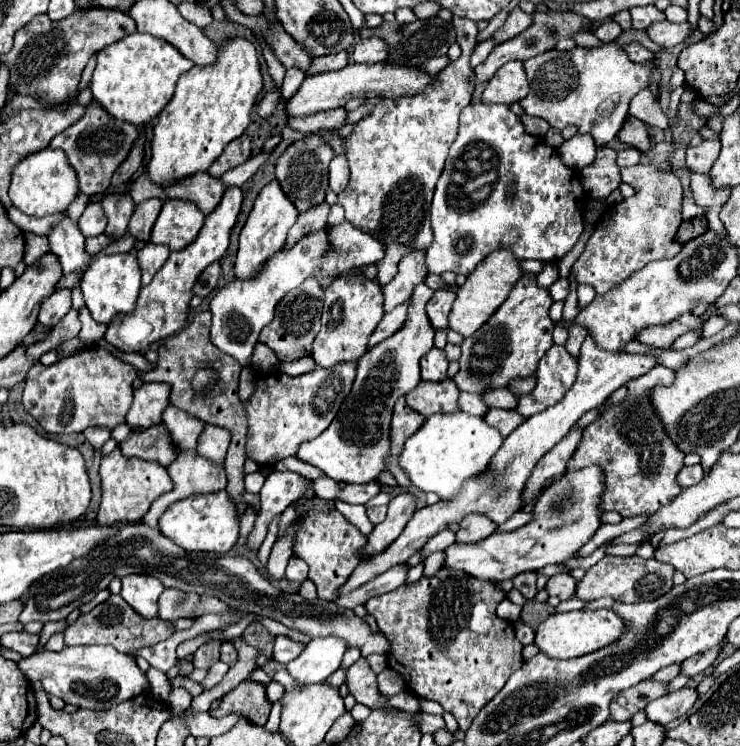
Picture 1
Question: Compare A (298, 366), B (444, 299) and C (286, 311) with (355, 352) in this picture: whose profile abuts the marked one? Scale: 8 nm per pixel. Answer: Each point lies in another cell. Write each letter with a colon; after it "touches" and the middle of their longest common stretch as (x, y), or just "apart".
A: touches (314, 360)
B: apart
C: touches (320, 322)

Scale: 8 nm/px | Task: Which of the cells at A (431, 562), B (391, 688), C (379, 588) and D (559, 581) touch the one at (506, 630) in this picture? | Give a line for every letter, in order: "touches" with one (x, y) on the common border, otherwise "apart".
A: touches (433, 575)
B: touches (400, 675)
C: touches (382, 594)
D: apart

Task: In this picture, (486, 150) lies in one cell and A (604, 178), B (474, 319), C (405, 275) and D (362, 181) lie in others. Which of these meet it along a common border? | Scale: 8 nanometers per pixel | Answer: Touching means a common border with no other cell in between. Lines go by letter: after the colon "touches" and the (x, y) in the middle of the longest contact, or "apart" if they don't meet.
A: touches (582, 186)
B: touches (492, 252)
C: touches (425, 261)
D: touches (440, 175)

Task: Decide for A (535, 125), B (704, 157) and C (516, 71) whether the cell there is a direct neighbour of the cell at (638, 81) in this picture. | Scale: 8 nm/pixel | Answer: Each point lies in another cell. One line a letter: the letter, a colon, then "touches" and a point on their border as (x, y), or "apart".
A: touches (538, 117)
B: apart
C: touches (528, 81)

